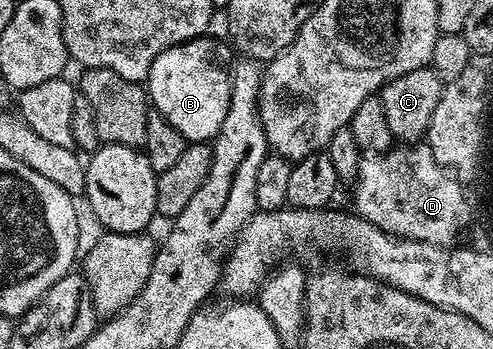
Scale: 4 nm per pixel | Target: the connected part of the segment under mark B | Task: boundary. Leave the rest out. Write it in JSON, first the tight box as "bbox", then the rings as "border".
{"bbox":[146,35,234,143],"border":[[[212,35],[195,37],[181,45],[172,45],[160,52],[148,72],[146,92],[150,98],[151,108],[161,113],[171,125],[178,127],[178,131],[182,131],[182,135],[189,143],[211,142],[219,134],[222,119],[226,119],[232,94],[230,66],[234,61],[234,53],[225,42],[224,45],[220,41],[215,41]]]}

